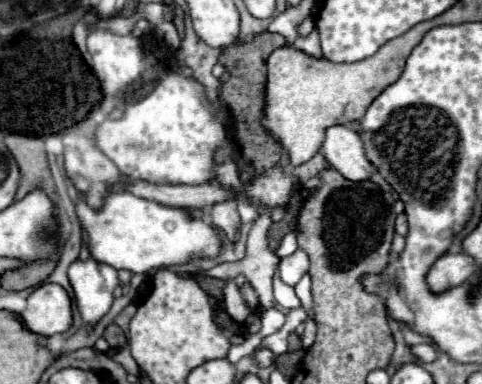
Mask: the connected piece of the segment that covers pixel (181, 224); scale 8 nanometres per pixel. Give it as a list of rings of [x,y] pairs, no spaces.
[[[128,191],[108,195],[100,211],[92,211],[80,193],[76,213],[82,229],[90,235],[90,255],[100,263],[132,273],[184,265],[192,259],[214,259],[220,255],[224,243],[216,227],[204,223],[200,217],[192,217],[186,209],[160,205]]]

